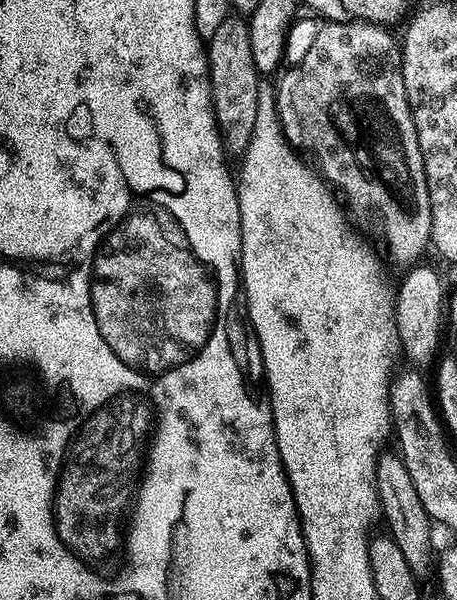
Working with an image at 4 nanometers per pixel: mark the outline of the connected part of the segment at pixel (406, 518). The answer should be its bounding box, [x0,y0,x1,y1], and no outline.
[375,453,433,572]

